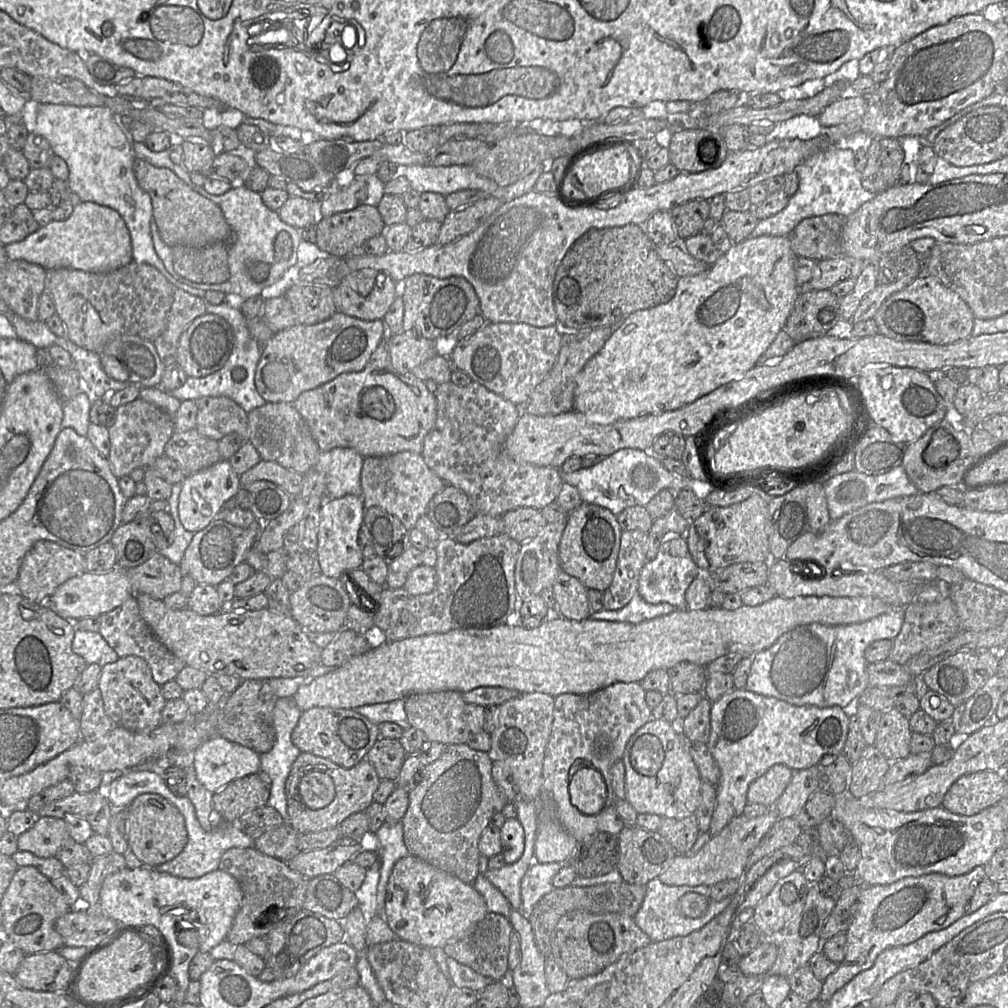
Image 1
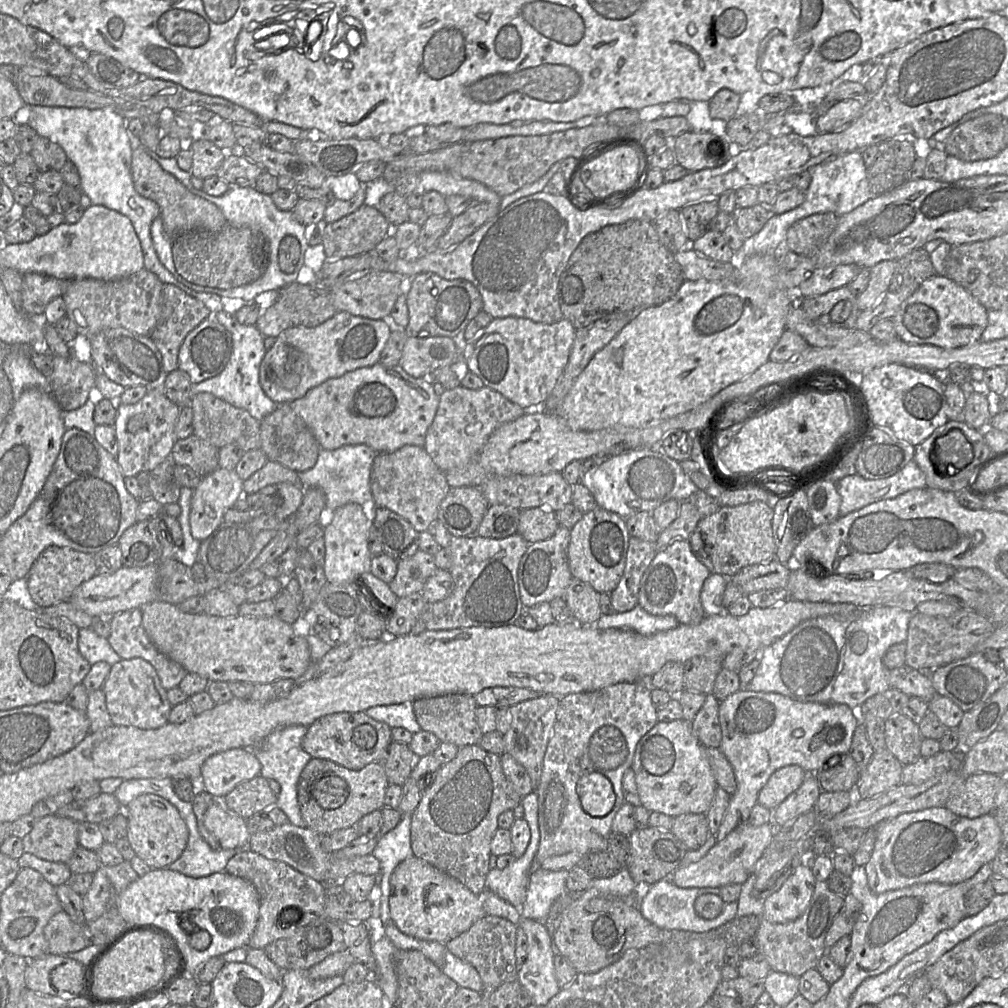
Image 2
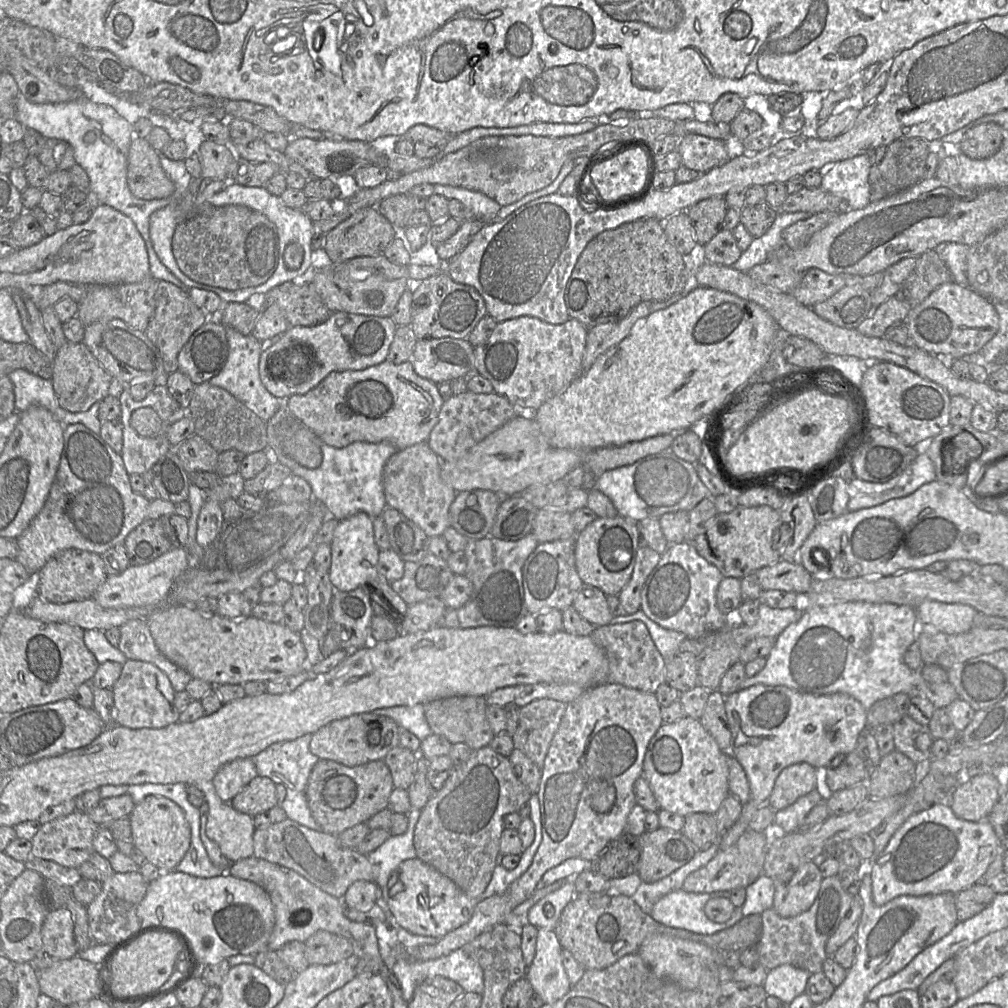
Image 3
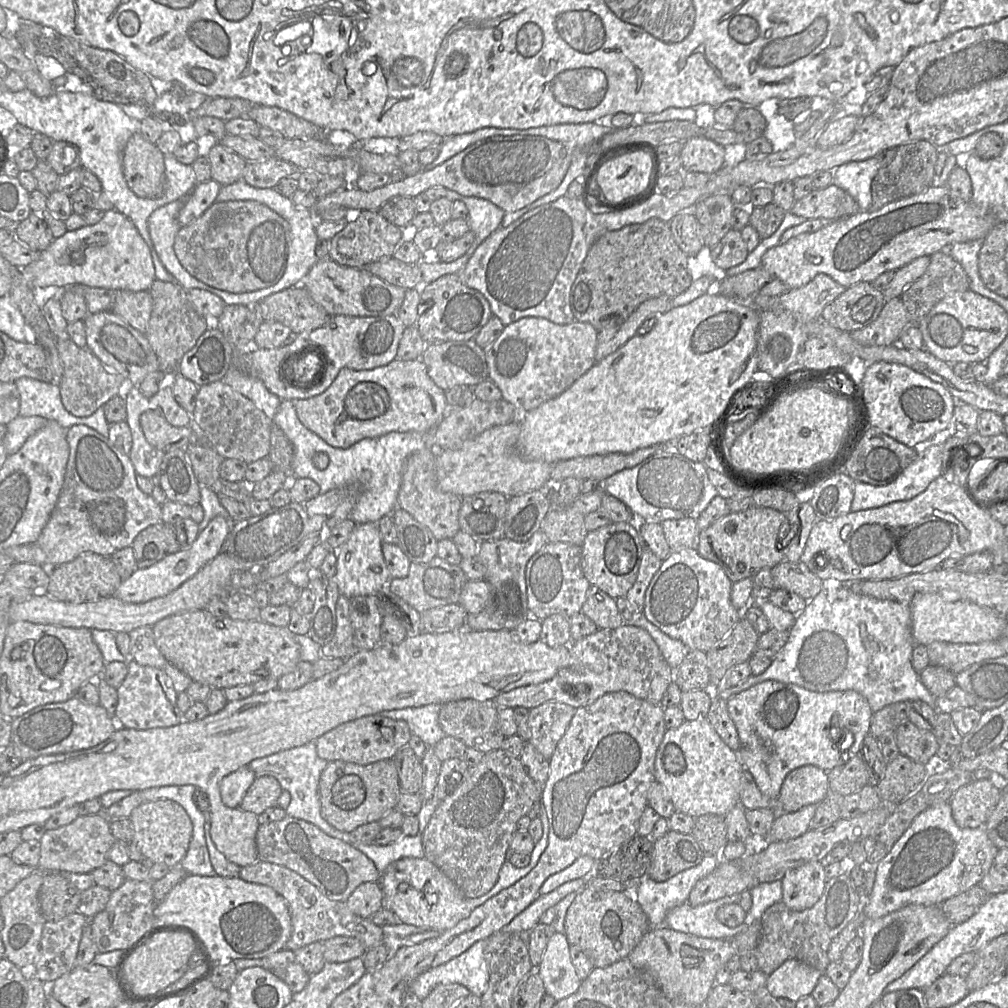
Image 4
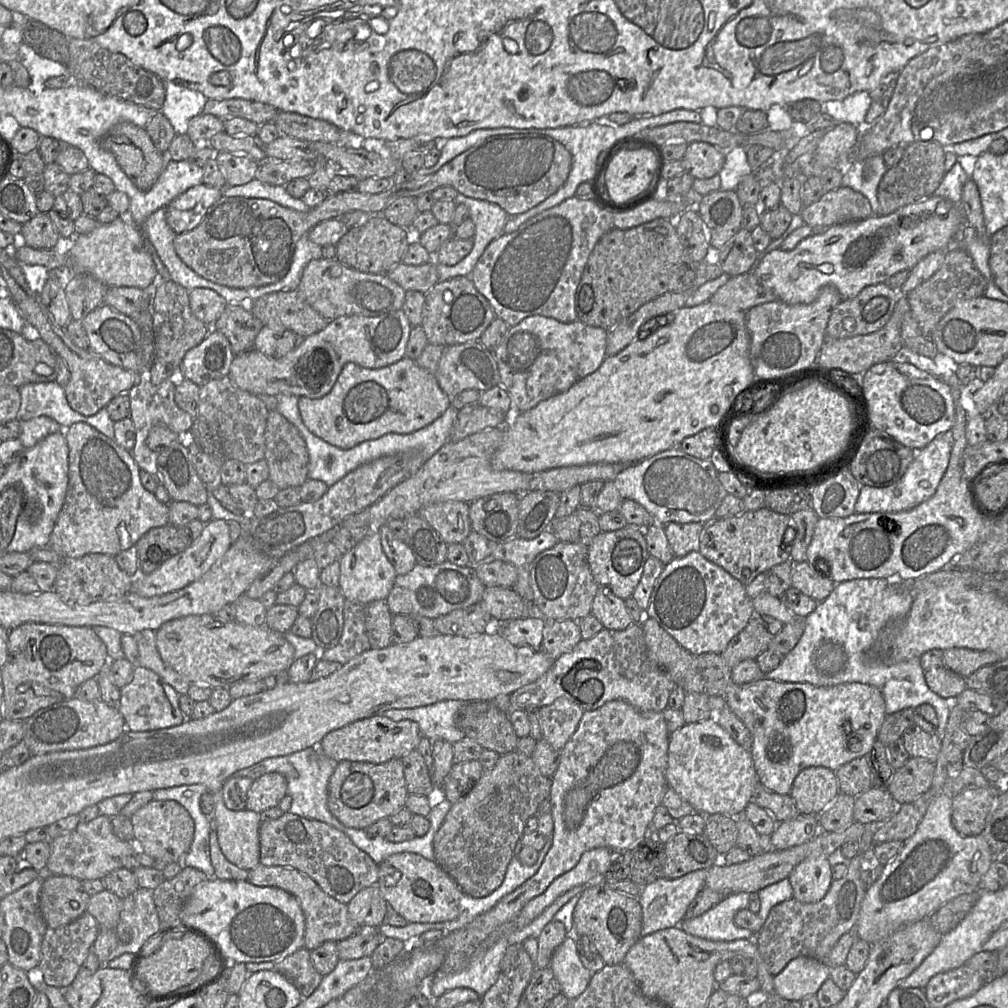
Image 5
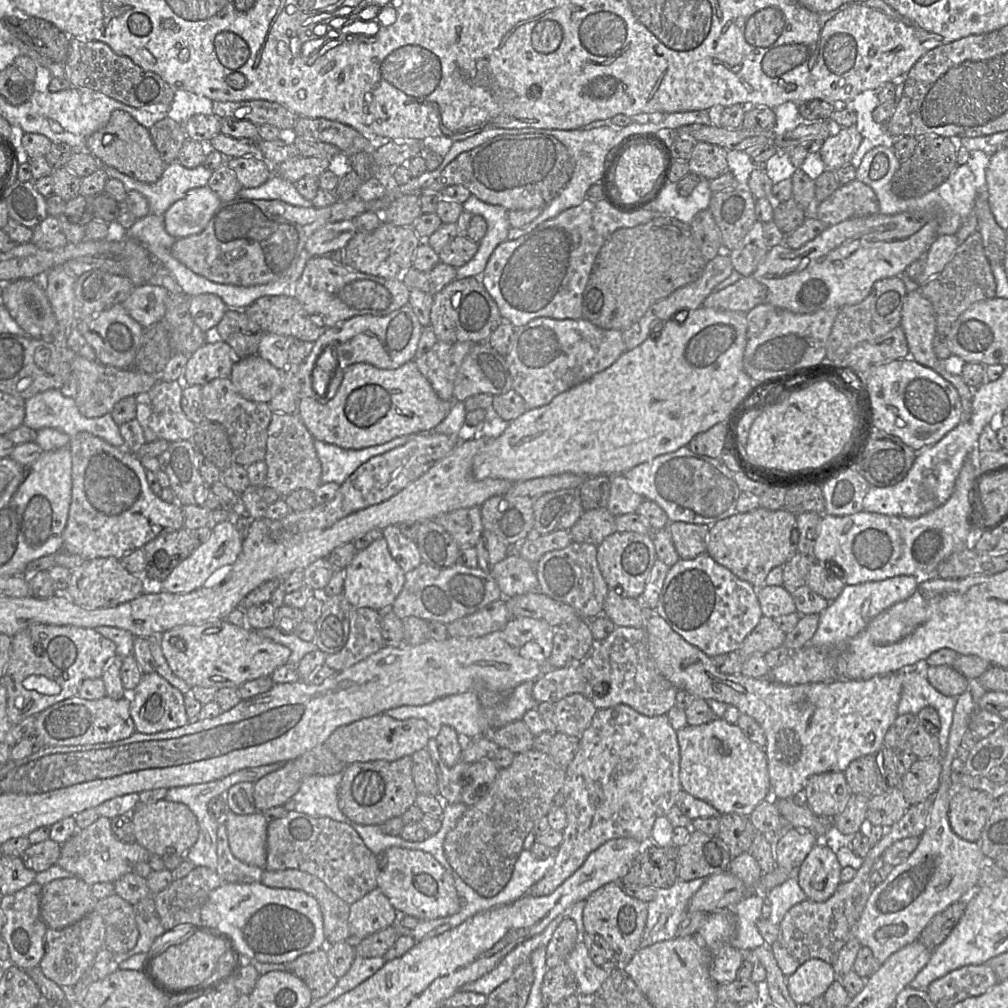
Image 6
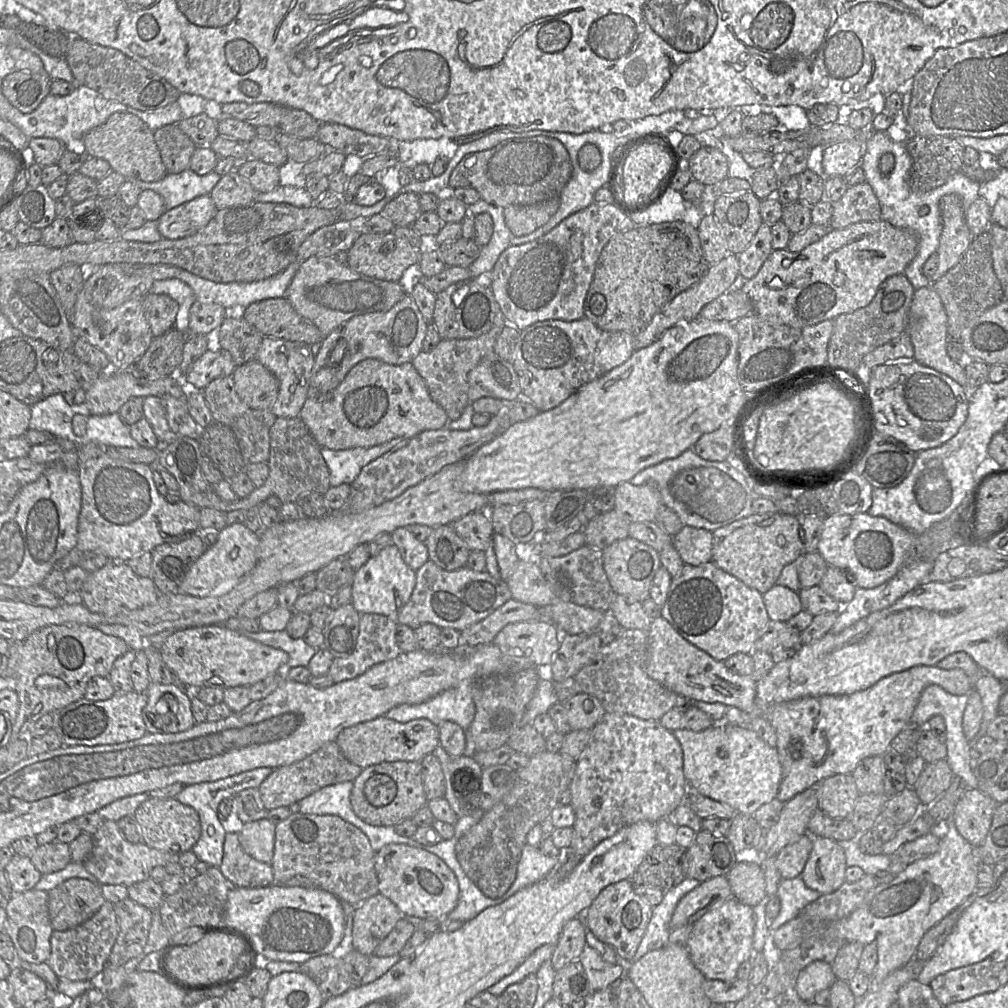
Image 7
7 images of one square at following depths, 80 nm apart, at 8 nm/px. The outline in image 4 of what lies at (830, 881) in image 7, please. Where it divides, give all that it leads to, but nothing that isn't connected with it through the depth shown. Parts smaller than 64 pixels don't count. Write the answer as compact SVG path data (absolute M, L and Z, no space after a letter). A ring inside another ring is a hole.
M819 861L789 870L781 879L782 902L793 911L813 907L822 896L827 879Z

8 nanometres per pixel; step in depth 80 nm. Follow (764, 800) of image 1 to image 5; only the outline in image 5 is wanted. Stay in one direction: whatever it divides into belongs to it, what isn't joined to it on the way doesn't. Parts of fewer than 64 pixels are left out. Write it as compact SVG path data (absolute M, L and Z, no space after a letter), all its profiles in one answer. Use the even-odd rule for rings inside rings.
M808 767L795 778L790 792L802 814L818 815L840 794L835 772L825 767Z

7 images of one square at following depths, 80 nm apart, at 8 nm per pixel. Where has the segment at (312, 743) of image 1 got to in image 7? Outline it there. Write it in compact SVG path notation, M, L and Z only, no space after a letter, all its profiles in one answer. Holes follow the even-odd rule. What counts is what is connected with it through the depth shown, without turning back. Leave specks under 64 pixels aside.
M385 716L362 722L343 729L335 742L344 757L351 763L363 768L382 762L417 761L440 745L439 728L428 719L415 719L400 723Z

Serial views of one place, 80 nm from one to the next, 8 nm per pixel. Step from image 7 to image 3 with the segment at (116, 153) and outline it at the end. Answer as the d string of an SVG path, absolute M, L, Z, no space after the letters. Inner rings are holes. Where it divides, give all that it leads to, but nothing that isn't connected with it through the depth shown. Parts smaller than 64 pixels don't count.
M134 137L129 153L127 183L132 194L144 200L163 199L175 191L160 162L160 153L147 140Z

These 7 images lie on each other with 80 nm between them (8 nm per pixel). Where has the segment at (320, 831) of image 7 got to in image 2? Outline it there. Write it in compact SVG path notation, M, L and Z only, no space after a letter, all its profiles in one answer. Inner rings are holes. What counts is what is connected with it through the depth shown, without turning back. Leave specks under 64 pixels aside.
M288 822L252 834L248 849L270 860L284 862L319 883L342 883L343 885L343 880L351 874L359 873L377 876L380 872L379 860L372 854L352 859L338 859L333 852L328 852L321 846L321 835L323 834L317 834L307 827L298 827Z

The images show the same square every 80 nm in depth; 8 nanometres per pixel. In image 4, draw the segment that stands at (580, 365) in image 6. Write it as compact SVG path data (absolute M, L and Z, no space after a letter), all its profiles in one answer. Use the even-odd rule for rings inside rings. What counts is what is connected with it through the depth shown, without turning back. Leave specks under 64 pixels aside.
M523 317L506 325L495 341L483 348L489 371L488 379L500 389L502 399L513 404L521 416L557 397L596 363L597 334L598 331L589 323L573 321L570 324L556 324L543 317Z

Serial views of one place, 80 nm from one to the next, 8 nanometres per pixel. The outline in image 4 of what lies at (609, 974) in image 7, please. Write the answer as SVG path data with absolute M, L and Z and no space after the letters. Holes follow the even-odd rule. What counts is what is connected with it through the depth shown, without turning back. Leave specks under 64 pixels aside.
M556 932L550 937L542 960L535 969L544 983L546 995L552 996L557 1002L576 993L582 983L572 964L570 944L565 934Z

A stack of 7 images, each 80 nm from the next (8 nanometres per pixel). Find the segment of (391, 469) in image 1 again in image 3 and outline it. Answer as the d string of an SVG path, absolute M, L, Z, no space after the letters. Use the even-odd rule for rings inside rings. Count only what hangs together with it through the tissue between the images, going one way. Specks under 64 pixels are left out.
M425 442L395 452L387 460L382 473L387 506L401 512L428 537L441 536L450 526L449 508L456 496L456 491L442 480L440 470L440 458Z

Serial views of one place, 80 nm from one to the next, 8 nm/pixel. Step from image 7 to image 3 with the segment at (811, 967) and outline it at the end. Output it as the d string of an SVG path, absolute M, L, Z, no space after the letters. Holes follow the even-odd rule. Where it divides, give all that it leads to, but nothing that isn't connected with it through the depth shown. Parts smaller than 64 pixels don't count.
M790 964L780 965L768 971L763 988L767 996L776 997L787 1006L804 994L810 975L806 970Z

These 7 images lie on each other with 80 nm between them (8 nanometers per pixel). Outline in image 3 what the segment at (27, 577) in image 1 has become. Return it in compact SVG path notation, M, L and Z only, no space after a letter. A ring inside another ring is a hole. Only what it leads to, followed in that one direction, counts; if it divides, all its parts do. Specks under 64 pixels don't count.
M67 549L58 553L39 570L37 575L39 597L52 603L91 599L108 577L101 555L78 549Z

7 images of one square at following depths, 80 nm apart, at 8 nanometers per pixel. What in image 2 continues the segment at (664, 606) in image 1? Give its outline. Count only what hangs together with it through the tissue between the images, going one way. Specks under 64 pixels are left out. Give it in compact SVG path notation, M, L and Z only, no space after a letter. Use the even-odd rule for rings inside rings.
M639 604L626 612L603 613L596 623L601 629L631 629L642 635L650 636L658 632L678 627L680 623L672 615L657 616L645 611Z

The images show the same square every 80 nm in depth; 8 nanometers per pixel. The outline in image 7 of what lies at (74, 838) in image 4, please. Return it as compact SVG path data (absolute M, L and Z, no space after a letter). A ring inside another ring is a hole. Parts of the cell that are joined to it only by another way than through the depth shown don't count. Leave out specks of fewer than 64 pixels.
M104 820L101 827L92 835L93 849L83 862L84 868L95 876L102 884L118 884L129 887L137 882L150 878L156 866L166 866L170 862L178 862L180 854L170 854L151 848L144 842L131 843L121 834L117 822Z

